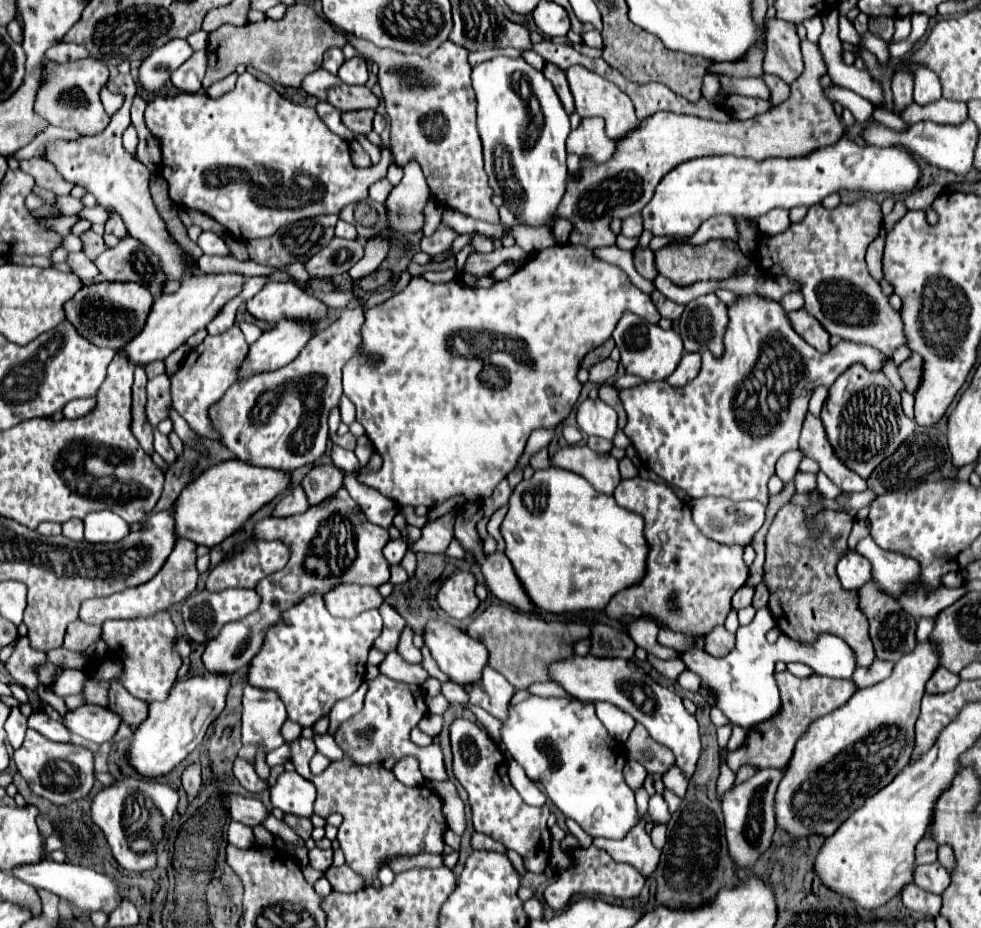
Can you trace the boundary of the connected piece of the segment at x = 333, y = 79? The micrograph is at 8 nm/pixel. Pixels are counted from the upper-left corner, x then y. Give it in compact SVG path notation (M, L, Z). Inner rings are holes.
M319 68L303 80L303 90L323 102L333 104L341 112L361 110L361 108L377 108L379 100L367 86L345 86L339 76L329 74Z

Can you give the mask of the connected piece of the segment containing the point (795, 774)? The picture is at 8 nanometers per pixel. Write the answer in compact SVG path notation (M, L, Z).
M921 642L915 646L911 654L905 654L893 668L893 674L879 682L877 686L869 686L865 690L857 690L851 700L839 710L815 720L803 738L797 742L795 754L787 766L787 774L783 776L777 796L775 796L775 814L777 824L787 830L791 836L805 838L809 834L831 836L869 796L887 786L911 760L913 738L915 738L915 722L919 716L919 704L925 694L925 684L933 676L933 670L939 666L939 652L931 642Z

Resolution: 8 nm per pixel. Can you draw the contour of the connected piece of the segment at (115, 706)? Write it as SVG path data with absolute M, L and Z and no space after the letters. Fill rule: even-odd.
M113 682L109 690L109 708L119 714L123 724L129 724L131 730L137 730L137 726L147 718L147 702L129 696L129 692L125 692L117 682Z

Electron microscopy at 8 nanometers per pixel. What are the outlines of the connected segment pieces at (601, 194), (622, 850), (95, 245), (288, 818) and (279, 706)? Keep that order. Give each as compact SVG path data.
M807 38L801 40L801 52L805 60L805 72L797 82L793 82L789 98L765 114L759 114L751 120L713 122L697 116L657 112L641 120L637 130L617 142L617 154L607 164L581 160L581 178L569 178L567 192L557 212L559 218L569 218L575 224L569 242L583 244L587 248L615 246L617 236L609 230L611 218L623 220L635 212L641 212L651 200L661 178L681 162L715 154L745 156L761 162L765 158L805 156L811 154L811 150L835 144L841 138L841 118L833 112L833 104L821 86L821 76L827 74L823 54L819 46Z
M637 824L623 840L609 838L593 838L593 846L605 850L613 860L635 866L643 876L649 876L659 862L659 850L651 844L649 834L645 832L645 824Z
M87 230L81 234L81 242L83 242L83 252L87 254L87 258L95 260L103 250L105 250L105 242L103 236L95 234L93 230Z
M285 814L285 822L287 822L303 840L309 840L309 838L311 838L313 824L311 824L309 818L295 818L293 814Z
M247 686L243 692L241 742L263 746L265 754L279 748L285 740L281 728L287 720L285 704L273 692Z

